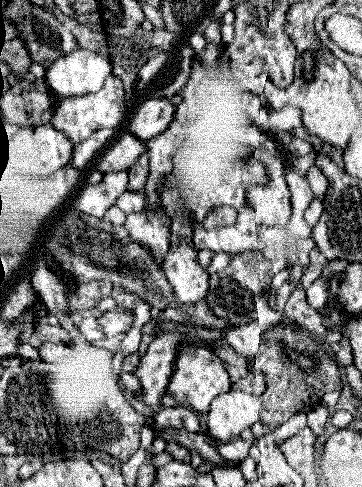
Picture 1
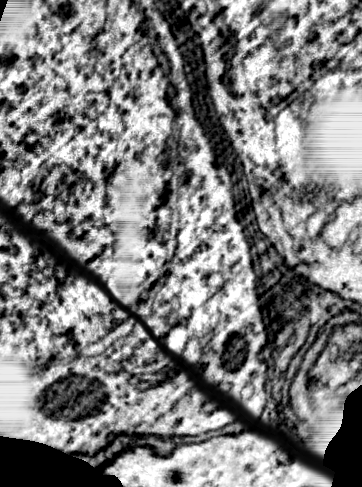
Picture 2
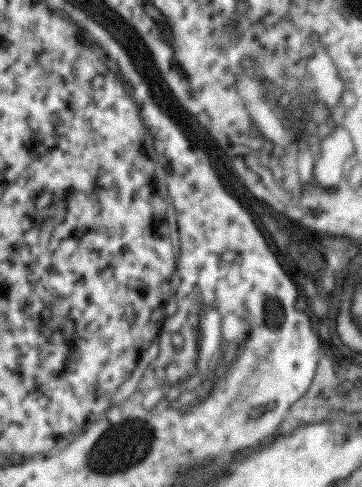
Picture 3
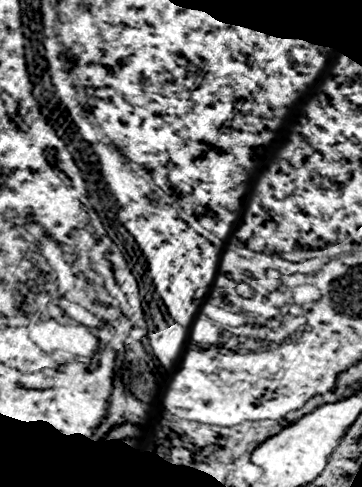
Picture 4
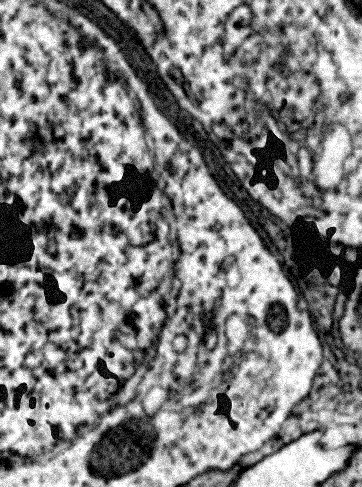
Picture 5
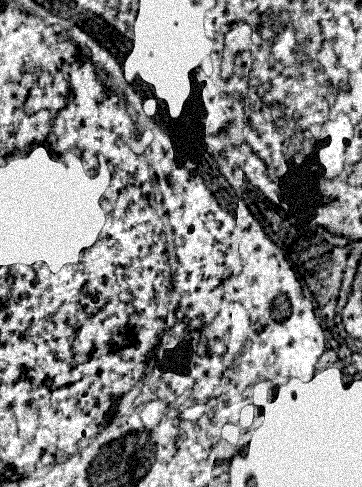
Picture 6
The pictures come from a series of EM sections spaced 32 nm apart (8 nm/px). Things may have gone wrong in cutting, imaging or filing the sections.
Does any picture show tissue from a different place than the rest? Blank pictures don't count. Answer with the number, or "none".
1

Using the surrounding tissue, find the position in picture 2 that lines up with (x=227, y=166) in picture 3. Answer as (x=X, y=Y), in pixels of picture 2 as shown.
(x=243, y=193)

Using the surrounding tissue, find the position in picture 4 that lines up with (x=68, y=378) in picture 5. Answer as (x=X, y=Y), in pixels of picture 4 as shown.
(x=348, y=191)

